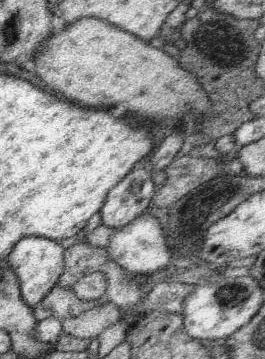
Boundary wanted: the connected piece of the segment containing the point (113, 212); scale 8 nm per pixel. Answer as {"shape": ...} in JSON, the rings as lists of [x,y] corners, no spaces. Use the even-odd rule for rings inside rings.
{"shape":[[[134,168],[124,180],[120,180],[120,184],[116,184],[116,188],[112,188],[112,192],[108,192],[106,202],[100,208],[103,224],[114,230],[130,224],[151,205],[156,190],[152,172]]]}

